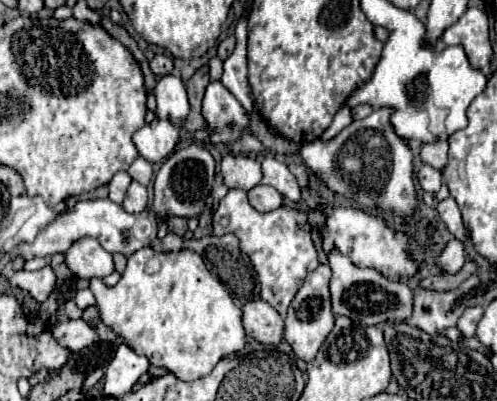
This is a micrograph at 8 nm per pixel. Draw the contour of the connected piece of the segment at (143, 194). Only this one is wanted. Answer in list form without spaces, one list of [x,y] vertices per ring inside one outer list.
[[[133,181],[125,193],[121,207],[127,213],[143,213],[147,209],[147,189],[143,185],[139,185],[137,181]]]

